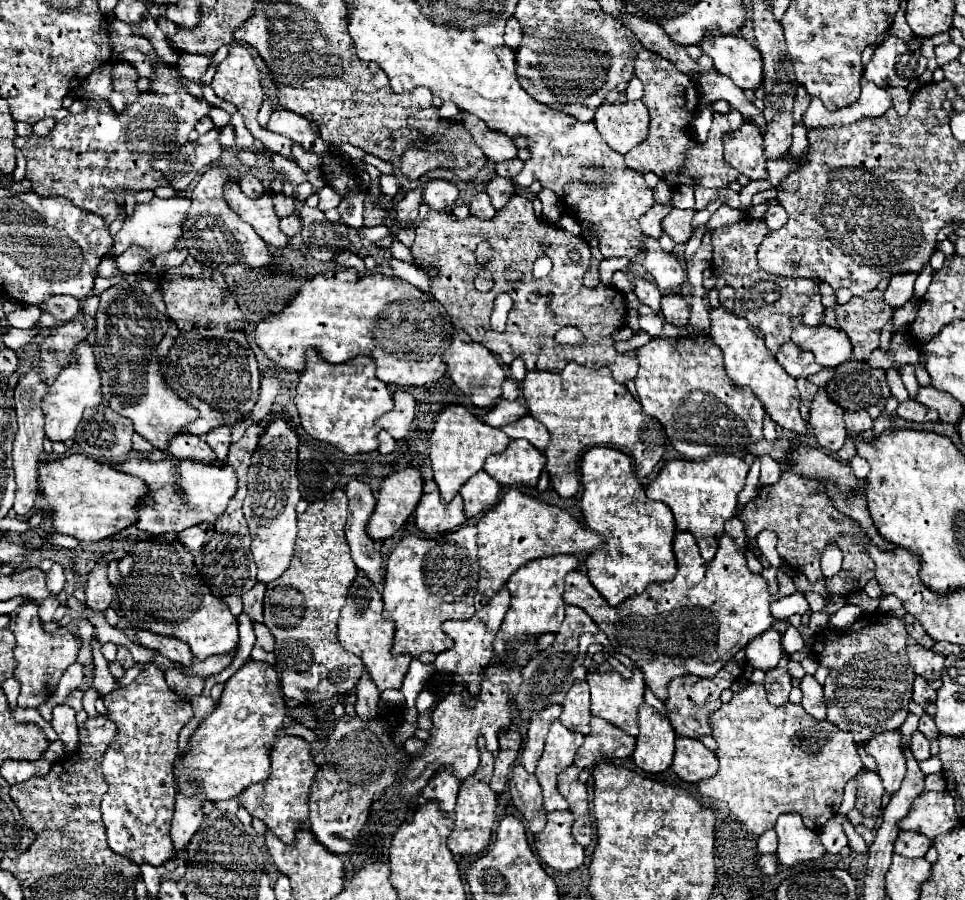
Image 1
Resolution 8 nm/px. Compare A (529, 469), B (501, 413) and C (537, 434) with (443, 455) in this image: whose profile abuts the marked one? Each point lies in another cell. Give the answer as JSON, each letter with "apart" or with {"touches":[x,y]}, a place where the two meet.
{"A":{"touches":[495,453]},"B":{"touches":[488,424]},"C":{"touches":[505,433]}}

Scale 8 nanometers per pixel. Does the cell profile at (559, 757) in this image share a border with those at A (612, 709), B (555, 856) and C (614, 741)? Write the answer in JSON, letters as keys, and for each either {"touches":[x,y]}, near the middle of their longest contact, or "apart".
{"A":"apart","B":{"touches":[557,810]},"C":{"touches":[577,749]}}

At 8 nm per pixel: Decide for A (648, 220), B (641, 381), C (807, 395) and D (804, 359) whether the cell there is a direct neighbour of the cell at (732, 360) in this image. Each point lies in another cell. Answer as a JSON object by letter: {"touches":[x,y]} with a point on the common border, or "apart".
{"A":"apart","B":{"touches":[732,379]},"C":{"touches":[799,402]},"D":{"touches":[782,368]}}

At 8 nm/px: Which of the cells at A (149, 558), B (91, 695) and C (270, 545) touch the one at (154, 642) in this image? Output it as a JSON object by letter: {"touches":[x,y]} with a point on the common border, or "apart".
{"A":{"touches":[167,635]},"B":"apart","C":"apart"}

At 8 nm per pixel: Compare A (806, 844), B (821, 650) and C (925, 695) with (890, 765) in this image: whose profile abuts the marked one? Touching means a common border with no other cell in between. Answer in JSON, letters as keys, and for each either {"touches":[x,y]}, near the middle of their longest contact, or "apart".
{"A":"apart","B":{"touches":[880,733]},"C":"apart"}

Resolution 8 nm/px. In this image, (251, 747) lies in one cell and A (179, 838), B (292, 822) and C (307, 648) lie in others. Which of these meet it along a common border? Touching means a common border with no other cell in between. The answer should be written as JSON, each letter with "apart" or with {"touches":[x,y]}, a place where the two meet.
{"A":{"touches":[191,796]},"B":{"touches":[270,769]},"C":{"touches":[279,684]}}

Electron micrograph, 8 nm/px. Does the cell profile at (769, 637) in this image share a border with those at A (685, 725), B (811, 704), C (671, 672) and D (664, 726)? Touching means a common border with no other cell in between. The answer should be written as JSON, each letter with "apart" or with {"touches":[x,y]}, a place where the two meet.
{"A":{"touches":[745,656]},"B":"apart","C":{"touches":[756,636]},"D":"apart"}

